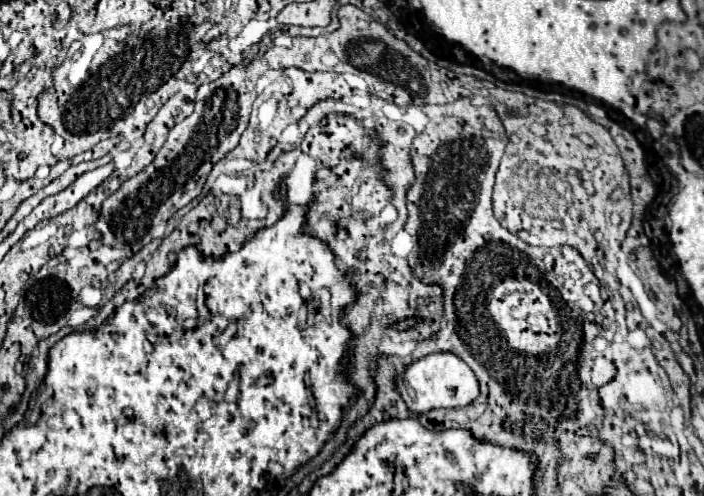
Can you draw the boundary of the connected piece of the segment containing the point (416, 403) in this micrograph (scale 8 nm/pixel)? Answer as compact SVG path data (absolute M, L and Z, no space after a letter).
M433 352L409 364L399 376L395 376L395 390L403 396L412 413L426 413L433 408L469 406L479 396L479 382L473 370L453 352Z

